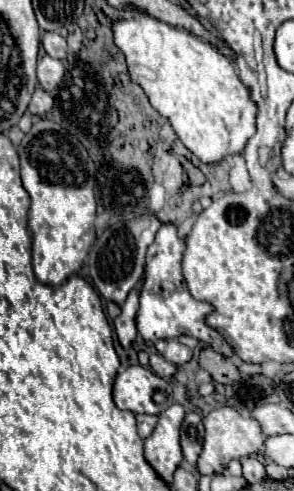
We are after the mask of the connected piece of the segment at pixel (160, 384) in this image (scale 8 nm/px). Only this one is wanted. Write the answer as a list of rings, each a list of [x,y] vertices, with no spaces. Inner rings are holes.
[[[131,365],[117,375],[113,401],[119,409],[135,415],[159,415],[173,403],[169,383],[141,365]]]

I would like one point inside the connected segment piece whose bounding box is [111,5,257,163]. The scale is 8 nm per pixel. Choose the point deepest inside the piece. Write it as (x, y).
(188, 81)

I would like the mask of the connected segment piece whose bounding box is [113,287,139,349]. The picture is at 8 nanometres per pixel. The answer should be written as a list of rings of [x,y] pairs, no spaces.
[[[135,287],[127,301],[121,305],[121,315],[113,319],[113,327],[115,327],[115,335],[117,341],[121,343],[123,349],[129,349],[137,337],[137,329],[135,329],[135,313],[139,307],[139,299],[137,299],[137,291],[139,287]]]

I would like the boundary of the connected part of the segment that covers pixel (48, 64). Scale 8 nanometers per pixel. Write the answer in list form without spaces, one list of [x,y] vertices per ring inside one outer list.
[[[45,55],[37,65],[37,79],[45,91],[53,91],[61,83],[63,73],[65,73],[63,63],[49,55]]]

